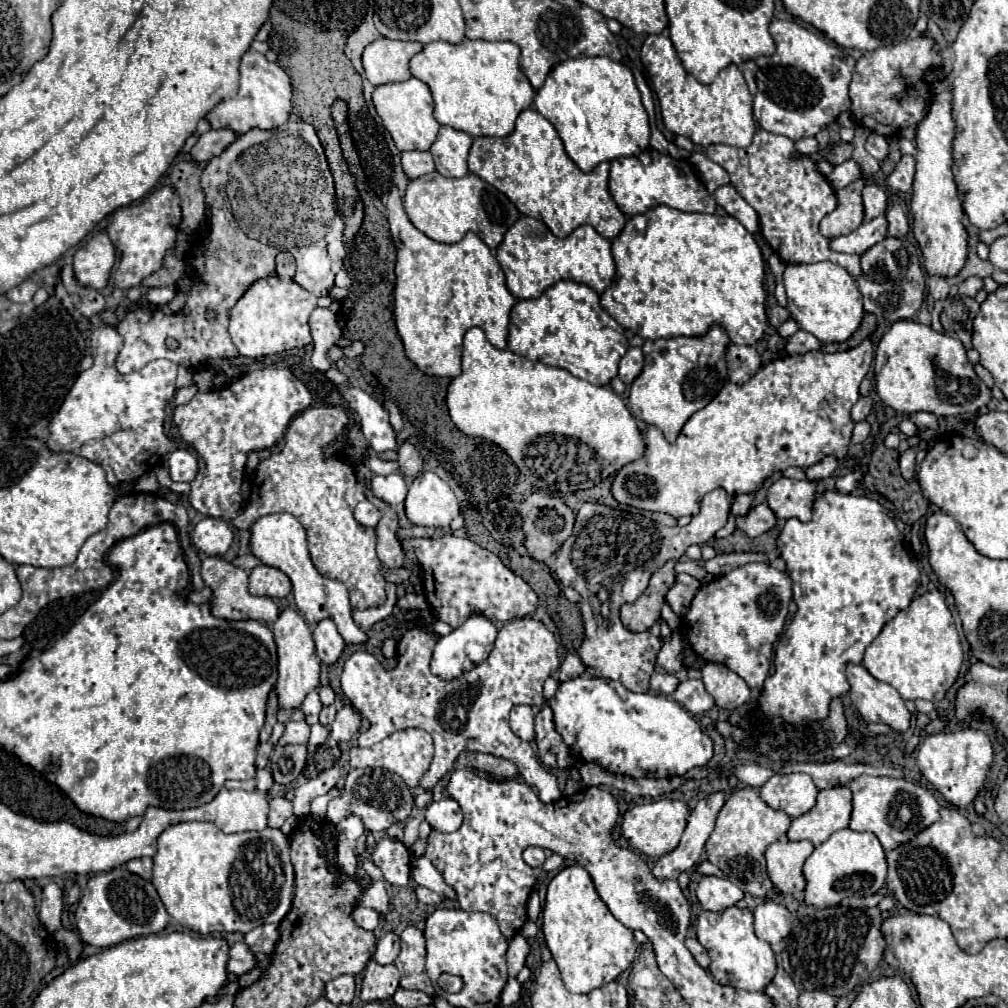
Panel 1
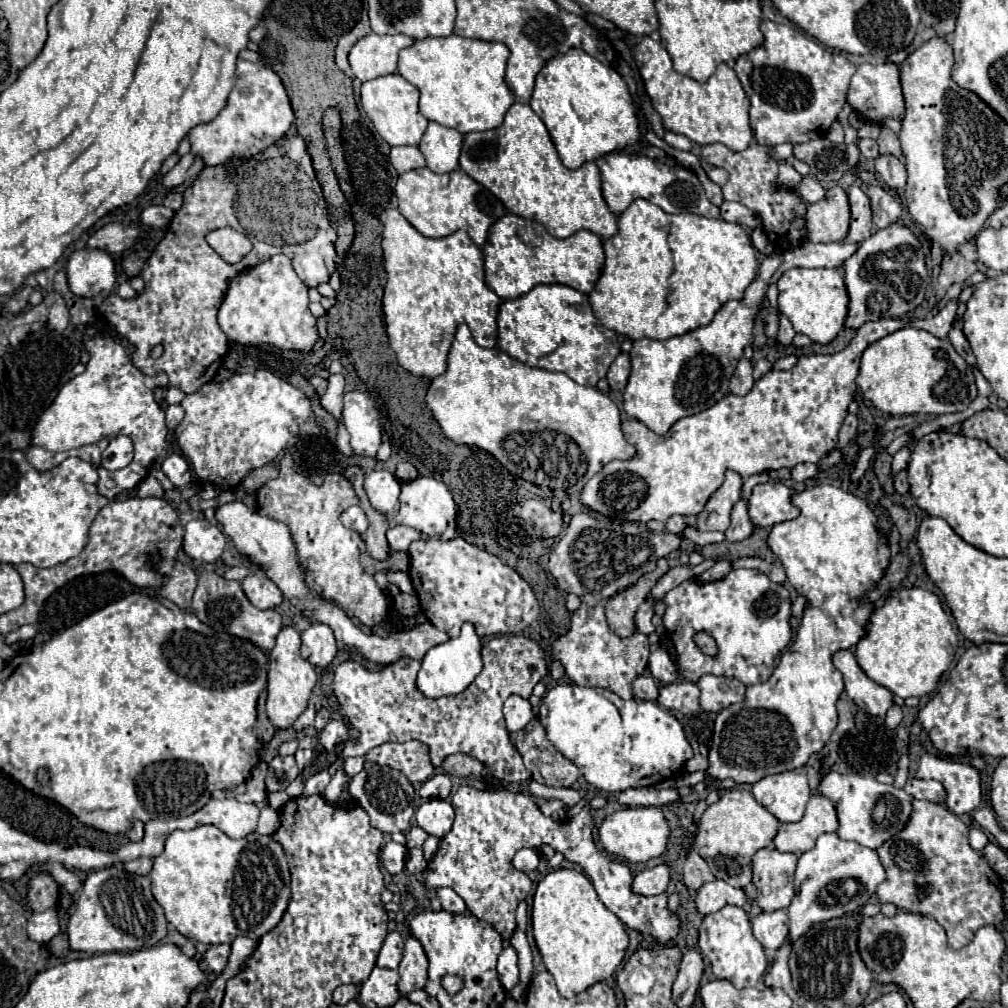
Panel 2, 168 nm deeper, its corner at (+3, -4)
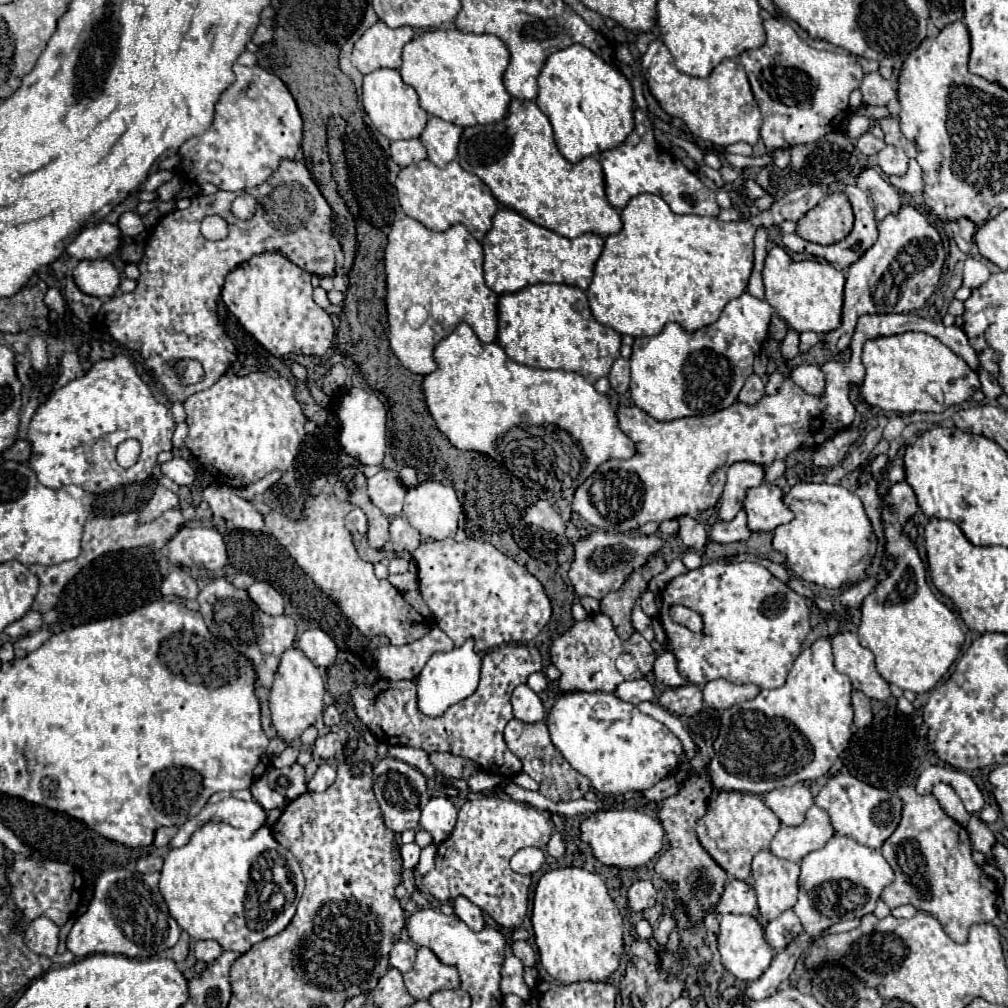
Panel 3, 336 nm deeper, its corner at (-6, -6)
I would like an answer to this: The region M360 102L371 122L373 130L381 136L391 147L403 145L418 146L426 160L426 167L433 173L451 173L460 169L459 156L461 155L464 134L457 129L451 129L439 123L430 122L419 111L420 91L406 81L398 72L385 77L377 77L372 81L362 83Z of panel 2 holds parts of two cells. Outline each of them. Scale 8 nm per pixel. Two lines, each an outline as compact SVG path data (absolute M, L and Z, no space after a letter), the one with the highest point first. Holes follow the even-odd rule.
M398 72L362 83L360 102L373 130L391 147L419 146L429 120L419 111L420 91Z
M429 122L418 146L425 156L426 167L438 174L460 169L459 156L463 140L464 134L459 133L457 129Z

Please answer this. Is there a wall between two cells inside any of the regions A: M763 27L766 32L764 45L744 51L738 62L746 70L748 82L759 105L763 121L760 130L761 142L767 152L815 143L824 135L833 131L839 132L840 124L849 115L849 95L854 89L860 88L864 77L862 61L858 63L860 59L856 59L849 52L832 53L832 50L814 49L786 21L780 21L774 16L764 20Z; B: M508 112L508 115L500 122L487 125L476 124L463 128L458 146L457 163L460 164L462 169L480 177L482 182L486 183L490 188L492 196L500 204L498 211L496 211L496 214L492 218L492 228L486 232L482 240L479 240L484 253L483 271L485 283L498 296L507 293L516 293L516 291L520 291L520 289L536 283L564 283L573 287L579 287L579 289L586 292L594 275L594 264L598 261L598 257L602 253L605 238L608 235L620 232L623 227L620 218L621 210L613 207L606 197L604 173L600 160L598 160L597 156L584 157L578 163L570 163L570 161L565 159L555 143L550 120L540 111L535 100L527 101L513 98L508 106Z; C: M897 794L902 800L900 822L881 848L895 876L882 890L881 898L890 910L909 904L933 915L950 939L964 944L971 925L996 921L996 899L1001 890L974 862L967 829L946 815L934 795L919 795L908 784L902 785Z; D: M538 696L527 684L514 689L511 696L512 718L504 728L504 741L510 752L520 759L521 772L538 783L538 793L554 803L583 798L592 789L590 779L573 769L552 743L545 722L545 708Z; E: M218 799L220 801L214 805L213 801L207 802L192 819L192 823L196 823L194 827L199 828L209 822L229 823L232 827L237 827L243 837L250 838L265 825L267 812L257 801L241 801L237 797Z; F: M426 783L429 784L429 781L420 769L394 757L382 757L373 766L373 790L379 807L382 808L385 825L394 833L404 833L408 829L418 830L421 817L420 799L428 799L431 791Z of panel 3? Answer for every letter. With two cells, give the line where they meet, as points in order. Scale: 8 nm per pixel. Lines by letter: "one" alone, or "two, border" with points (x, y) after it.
A: one
B: two, border (500, 206), (516, 210), (533, 222), (569, 238), (583, 232), (595, 232), (604, 238)
C: one
D: two, border (512, 717), (519, 718), (525, 722), (535, 722), (537, 720), (544, 722)
E: one
F: one

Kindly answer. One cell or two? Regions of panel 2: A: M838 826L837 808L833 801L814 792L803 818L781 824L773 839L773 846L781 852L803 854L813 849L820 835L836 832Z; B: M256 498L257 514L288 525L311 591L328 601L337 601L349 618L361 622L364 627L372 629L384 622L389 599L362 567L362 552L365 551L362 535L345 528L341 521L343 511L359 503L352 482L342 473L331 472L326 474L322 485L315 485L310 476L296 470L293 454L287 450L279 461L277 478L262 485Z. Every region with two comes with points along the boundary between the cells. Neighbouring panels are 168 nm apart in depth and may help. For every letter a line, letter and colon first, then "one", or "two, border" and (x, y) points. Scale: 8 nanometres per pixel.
A: one
B: one

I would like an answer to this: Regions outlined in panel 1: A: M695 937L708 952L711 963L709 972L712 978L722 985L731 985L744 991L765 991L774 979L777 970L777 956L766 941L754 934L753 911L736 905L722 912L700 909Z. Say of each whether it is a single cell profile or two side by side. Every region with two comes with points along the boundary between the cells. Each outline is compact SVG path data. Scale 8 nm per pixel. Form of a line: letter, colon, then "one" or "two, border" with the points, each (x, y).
A: one

